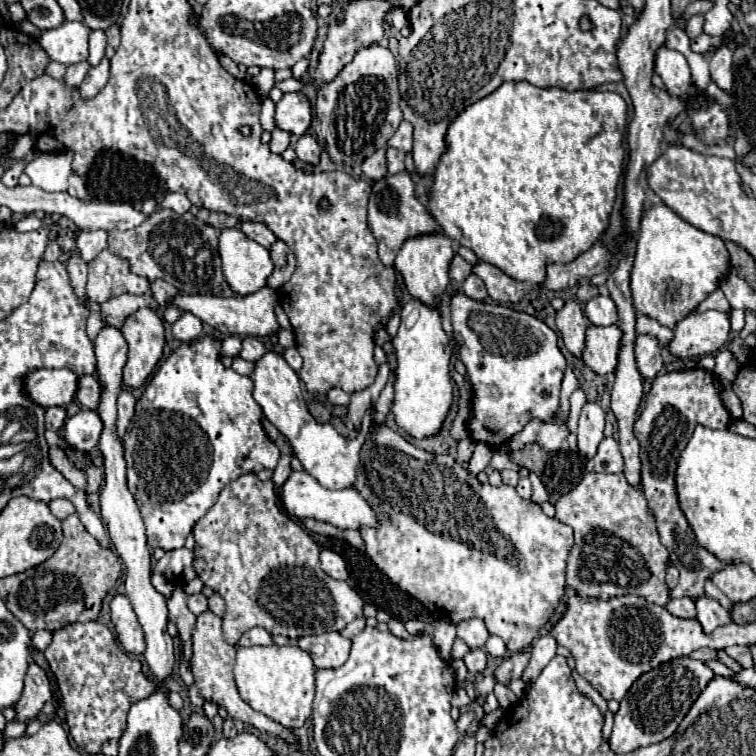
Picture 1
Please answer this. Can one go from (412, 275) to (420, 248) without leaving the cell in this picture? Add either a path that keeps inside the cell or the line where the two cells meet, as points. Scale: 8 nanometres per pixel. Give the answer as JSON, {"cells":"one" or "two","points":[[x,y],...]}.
{"cells":"one","points":[[416,260]]}

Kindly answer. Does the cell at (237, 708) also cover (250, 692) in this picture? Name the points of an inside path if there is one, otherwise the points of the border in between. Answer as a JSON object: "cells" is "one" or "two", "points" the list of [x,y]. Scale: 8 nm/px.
{"cells":"two","points":[[237,647],[233,675],[241,699],[255,711],[259,711],[259,713],[263,713],[263,715],[278,721],[283,727],[294,730]]}

